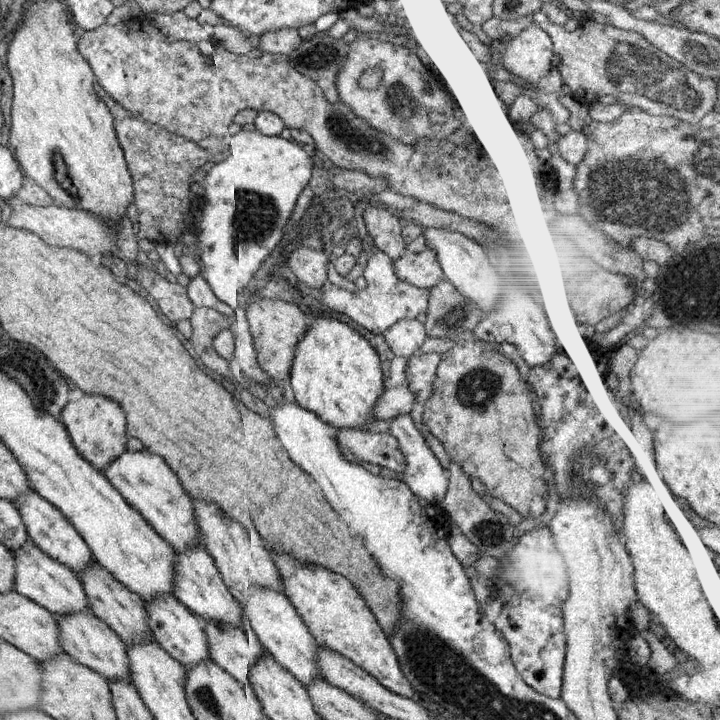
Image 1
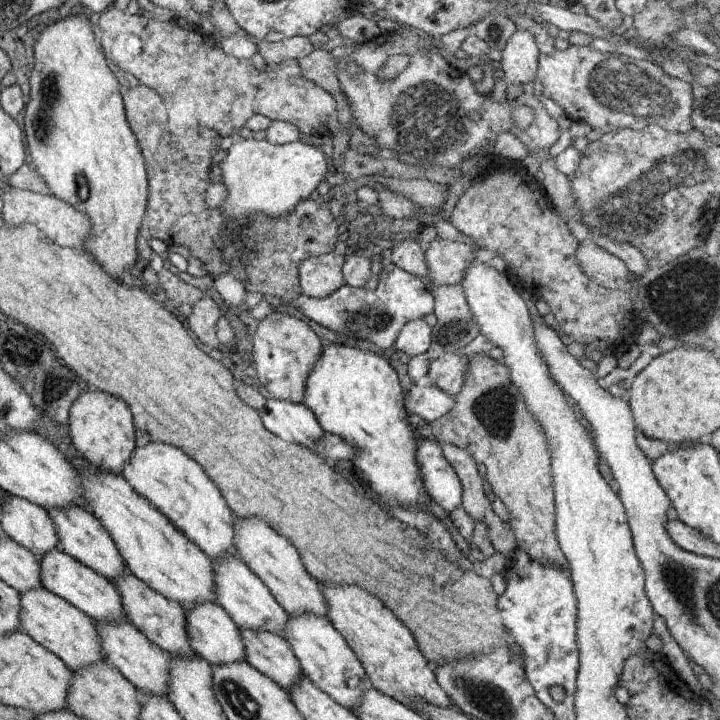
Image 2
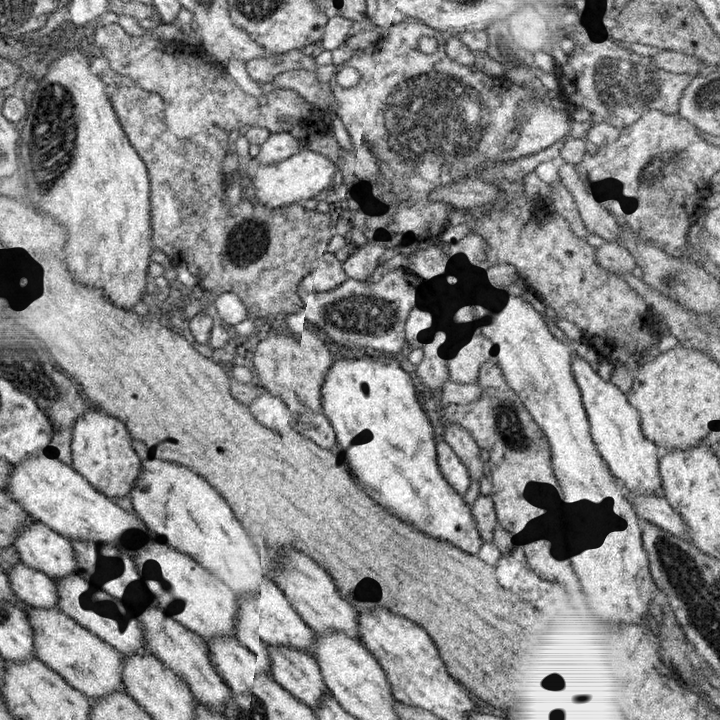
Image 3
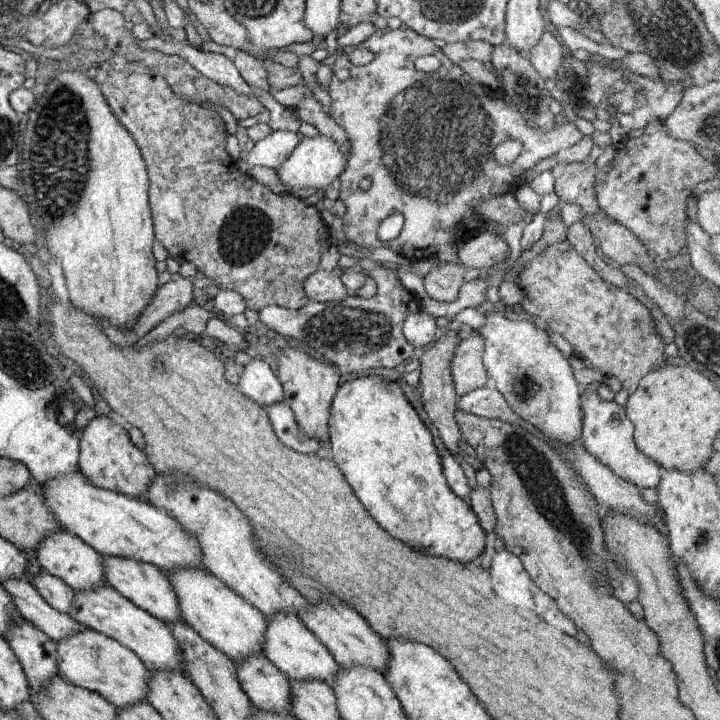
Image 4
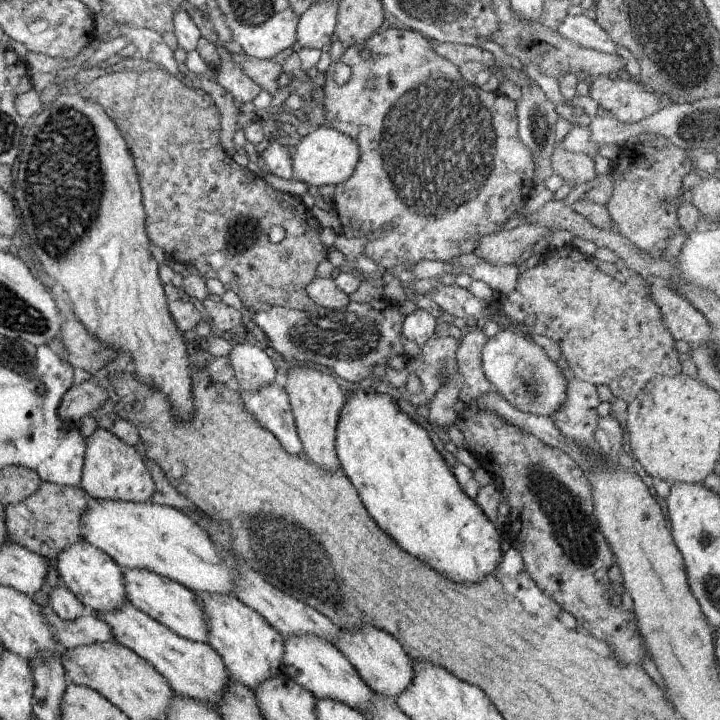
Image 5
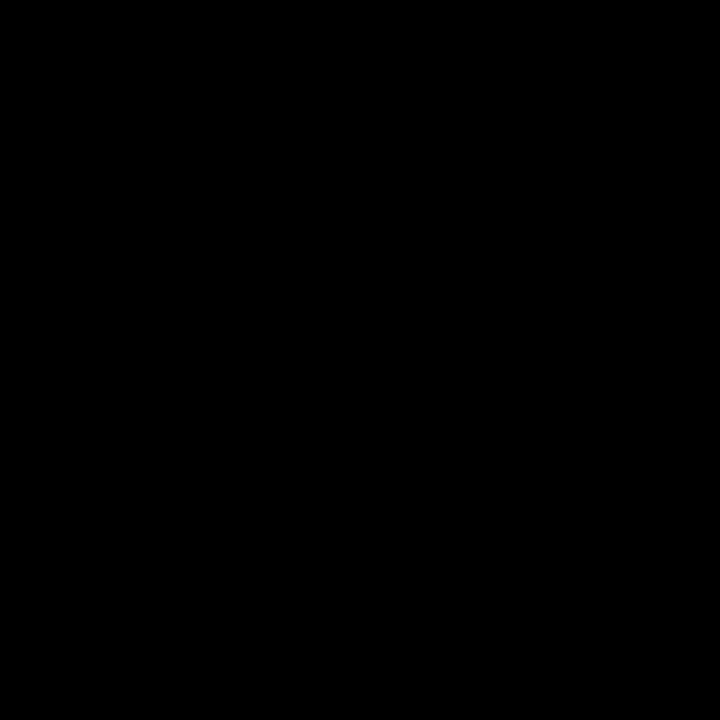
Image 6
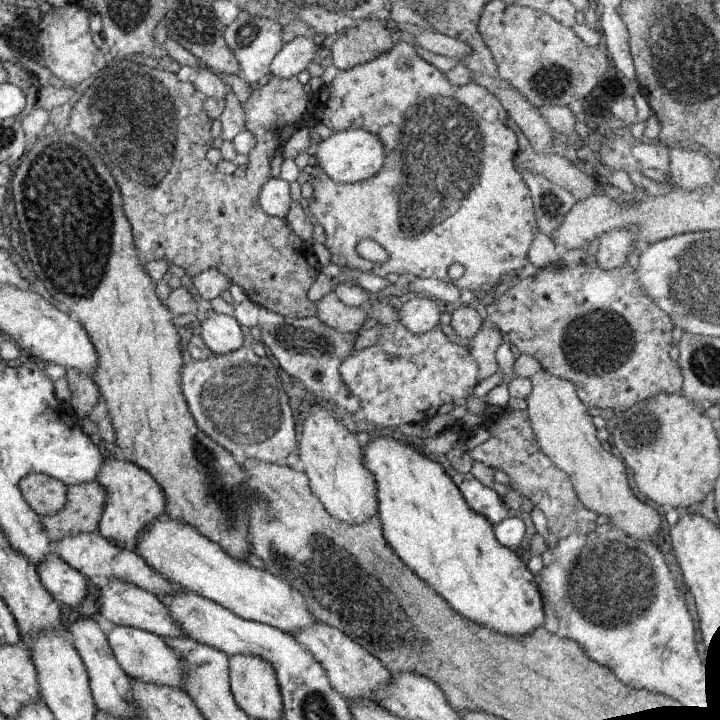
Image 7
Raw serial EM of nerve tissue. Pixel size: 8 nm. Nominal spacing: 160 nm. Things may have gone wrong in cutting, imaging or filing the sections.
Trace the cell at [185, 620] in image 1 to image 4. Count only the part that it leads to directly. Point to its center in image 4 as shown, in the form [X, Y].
[269, 690]

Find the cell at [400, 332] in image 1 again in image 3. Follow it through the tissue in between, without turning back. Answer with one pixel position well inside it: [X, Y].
[422, 323]

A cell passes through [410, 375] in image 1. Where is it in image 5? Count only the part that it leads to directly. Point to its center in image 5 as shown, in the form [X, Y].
[469, 357]

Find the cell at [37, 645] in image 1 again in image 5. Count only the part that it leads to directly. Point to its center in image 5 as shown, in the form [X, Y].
[130, 683]

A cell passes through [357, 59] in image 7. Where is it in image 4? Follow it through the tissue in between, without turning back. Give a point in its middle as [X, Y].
[358, 3]

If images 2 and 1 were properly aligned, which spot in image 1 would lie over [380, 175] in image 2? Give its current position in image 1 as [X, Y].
[368, 172]

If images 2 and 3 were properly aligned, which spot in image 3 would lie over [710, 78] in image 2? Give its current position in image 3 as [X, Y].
[712, 69]

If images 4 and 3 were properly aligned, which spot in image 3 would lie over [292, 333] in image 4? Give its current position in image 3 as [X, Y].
[290, 342]

